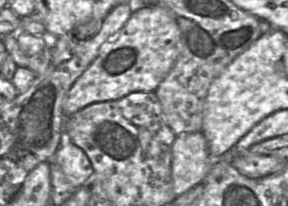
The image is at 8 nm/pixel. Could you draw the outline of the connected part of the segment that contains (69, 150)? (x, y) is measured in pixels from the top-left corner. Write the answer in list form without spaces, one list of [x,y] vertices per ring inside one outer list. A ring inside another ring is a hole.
[[[72,142],[59,146],[52,157],[75,188],[80,188],[93,174],[93,166],[86,153]]]

